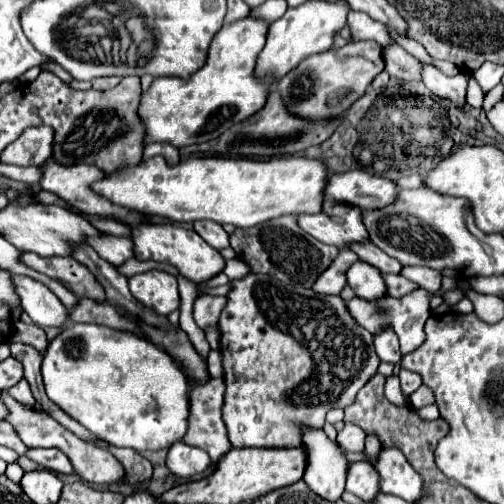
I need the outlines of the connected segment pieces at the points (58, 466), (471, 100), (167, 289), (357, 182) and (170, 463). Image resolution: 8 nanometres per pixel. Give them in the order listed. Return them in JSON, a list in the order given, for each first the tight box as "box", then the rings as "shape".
[{"box":[26,448,75,474],"shape":[[[37,448],[29,449],[26,456],[48,470],[53,470],[58,474],[74,474],[75,470],[70,460],[58,448]]]},{"box":[467,74,485,108],"shape":[[[469,74],[469,86],[467,86],[467,104],[473,108],[481,108],[485,98],[485,92],[481,90],[481,86],[477,84],[477,80]]]},{"box":[129,270,179,316],"shape":[[[151,270],[135,274],[129,278],[129,290],[143,306],[155,310],[157,314],[169,316],[179,308],[177,278],[167,272]]]},{"box":[325,170,397,210],"shape":[[[357,170],[331,174],[325,184],[325,198],[353,204],[361,210],[383,208],[395,200],[397,192],[395,182]]]},{"box":[165,442,211,478],"shape":[[[181,442],[181,444],[173,444],[173,448],[167,450],[165,464],[173,474],[181,478],[189,478],[197,472],[205,472],[211,466],[211,458],[203,450]]]}]

